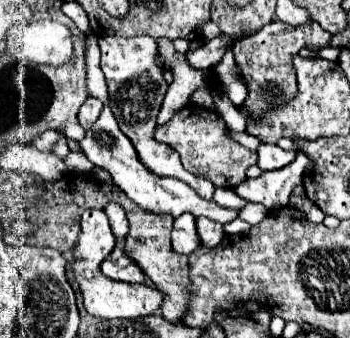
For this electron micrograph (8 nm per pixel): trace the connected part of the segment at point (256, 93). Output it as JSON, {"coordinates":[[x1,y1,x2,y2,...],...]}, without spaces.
{"coordinates":[[310,21,310,25,286,25,286,23,270,23,264,25,258,33,248,35,232,45,236,63,242,69,246,87,248,87,248,99,246,99,246,111,250,117,256,117,258,113,274,107,276,103,284,103,294,99,296,95,296,73,292,57,298,55,298,51,304,45,318,45,326,47,330,41,330,33,326,33,316,21]]}

